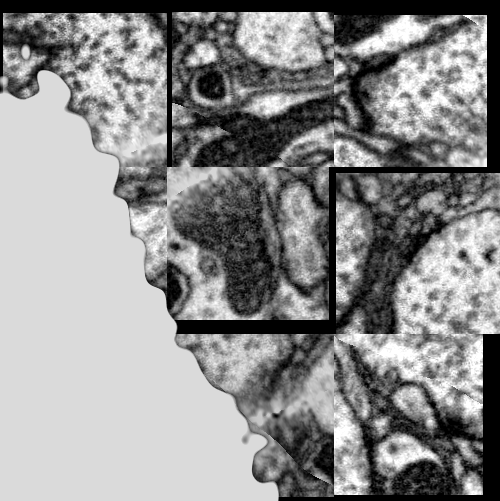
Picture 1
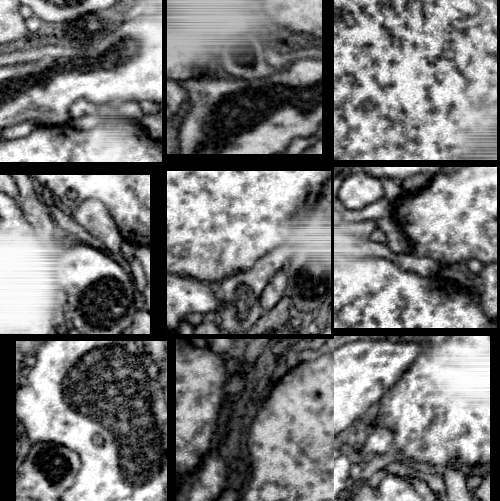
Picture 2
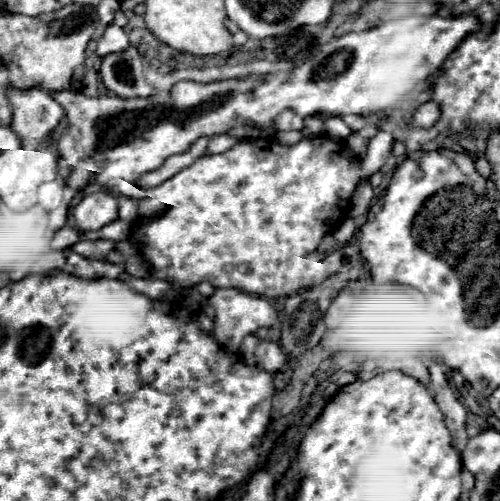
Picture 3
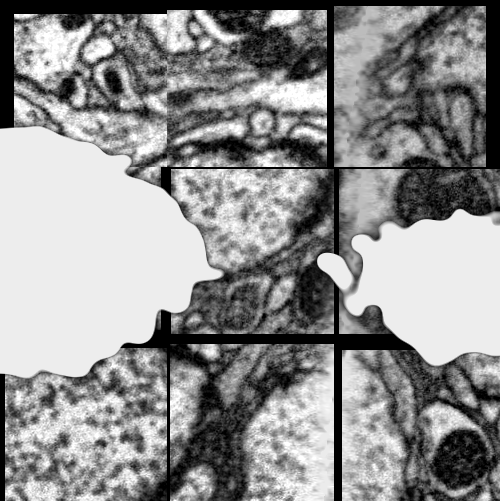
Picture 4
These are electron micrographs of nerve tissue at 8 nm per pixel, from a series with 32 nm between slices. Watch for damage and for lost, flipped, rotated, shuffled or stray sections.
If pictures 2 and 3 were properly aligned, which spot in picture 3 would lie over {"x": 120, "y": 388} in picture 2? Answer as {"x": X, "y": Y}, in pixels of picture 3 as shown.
{"x": 467, "y": 229}

